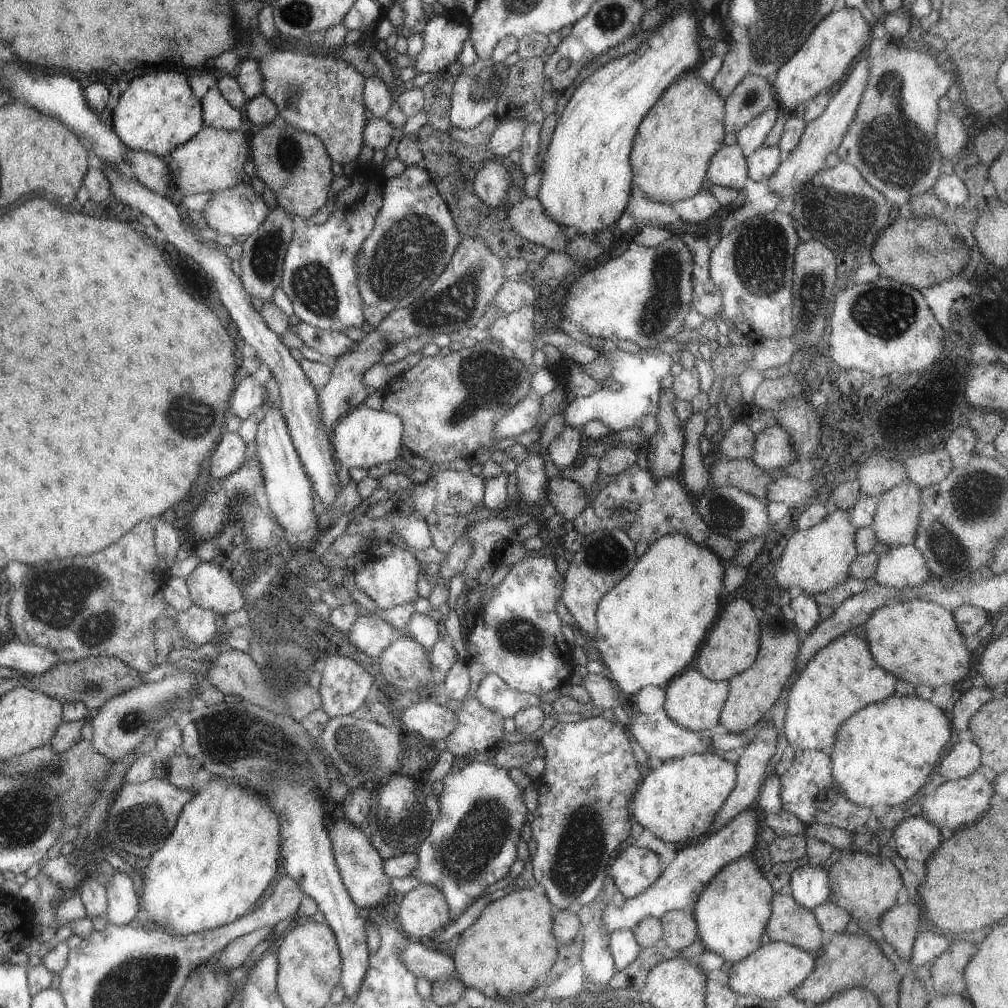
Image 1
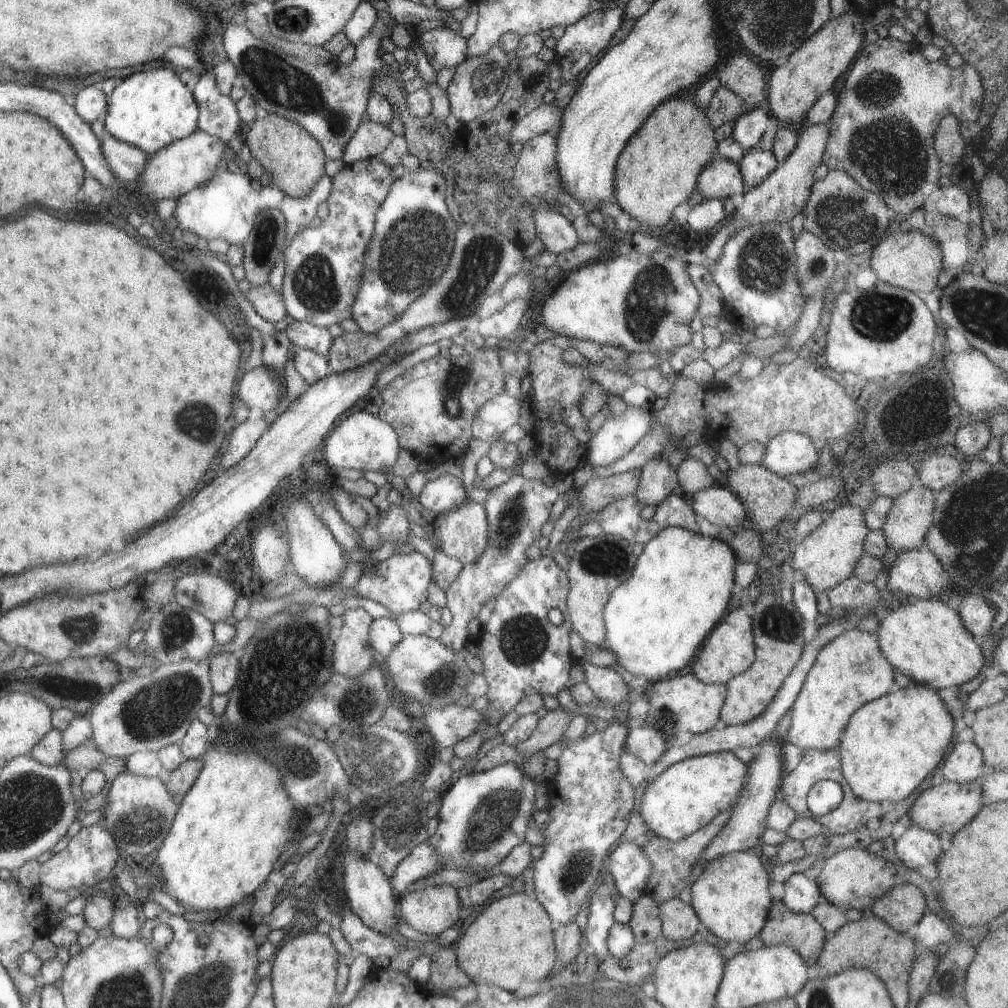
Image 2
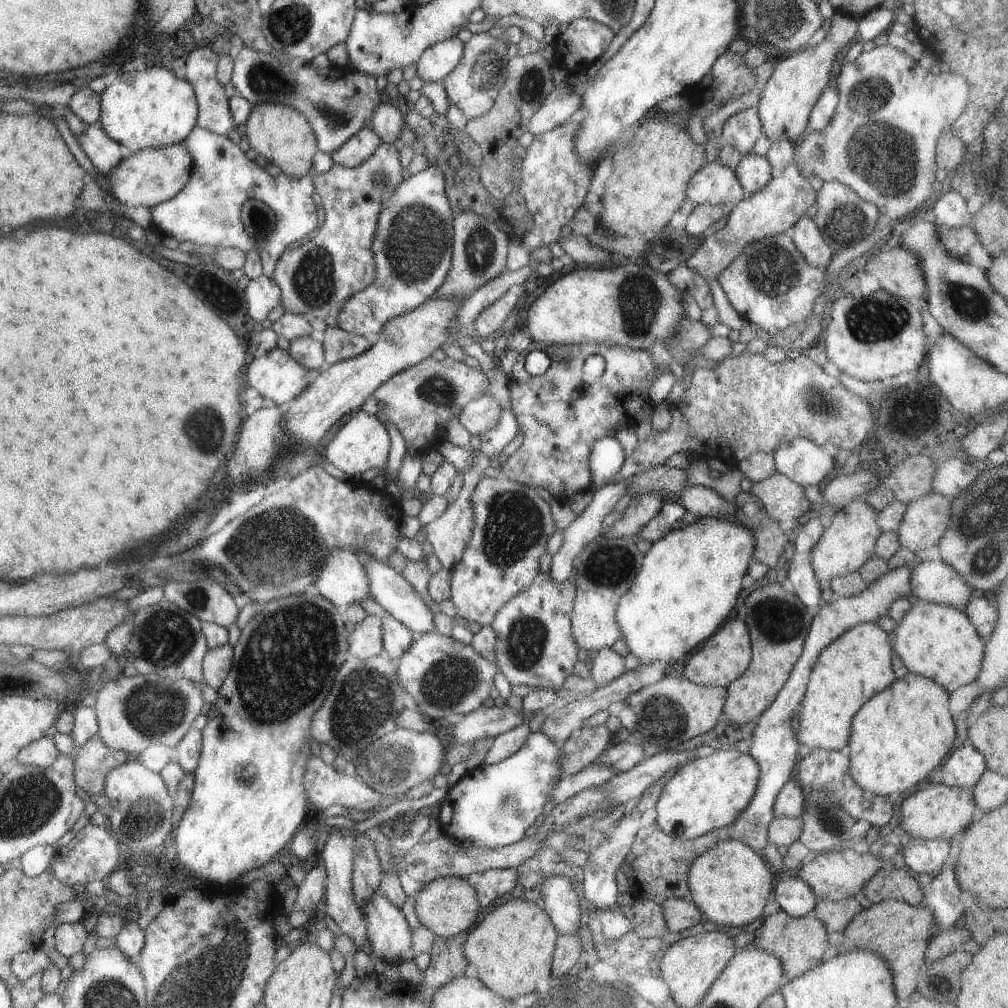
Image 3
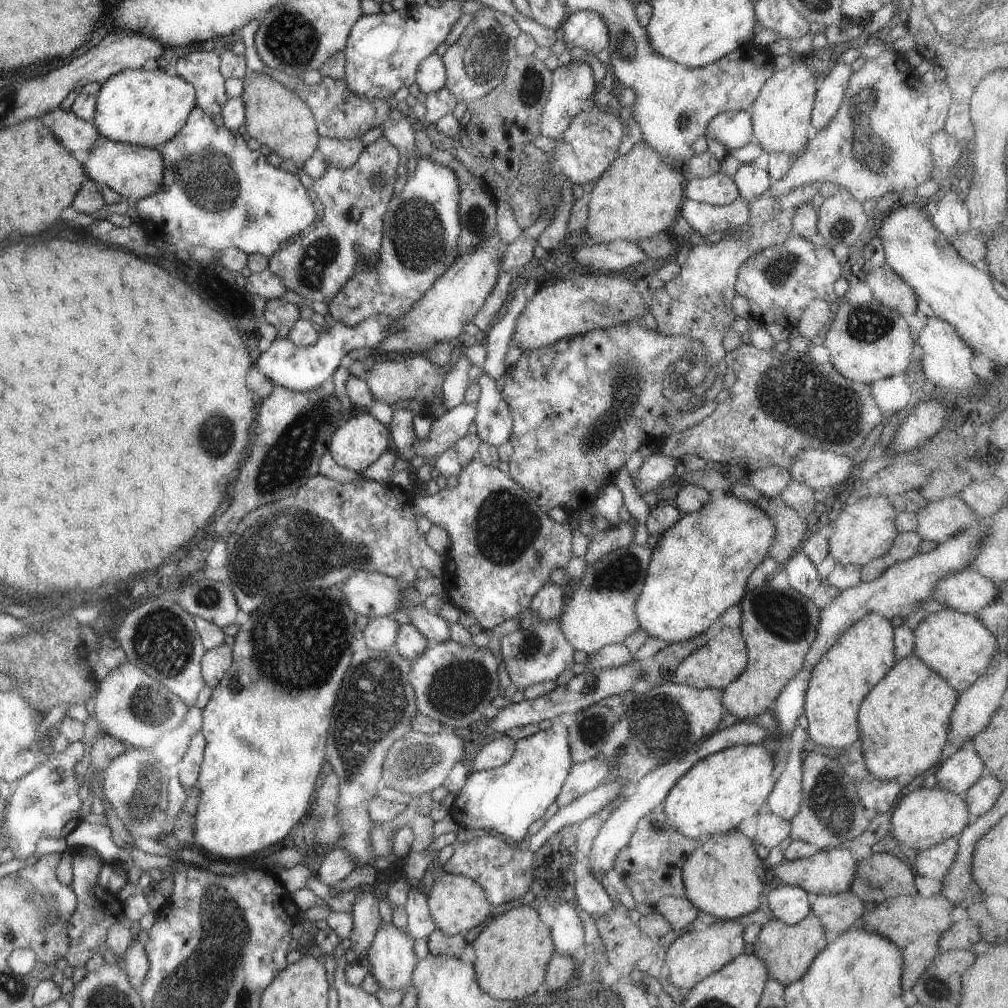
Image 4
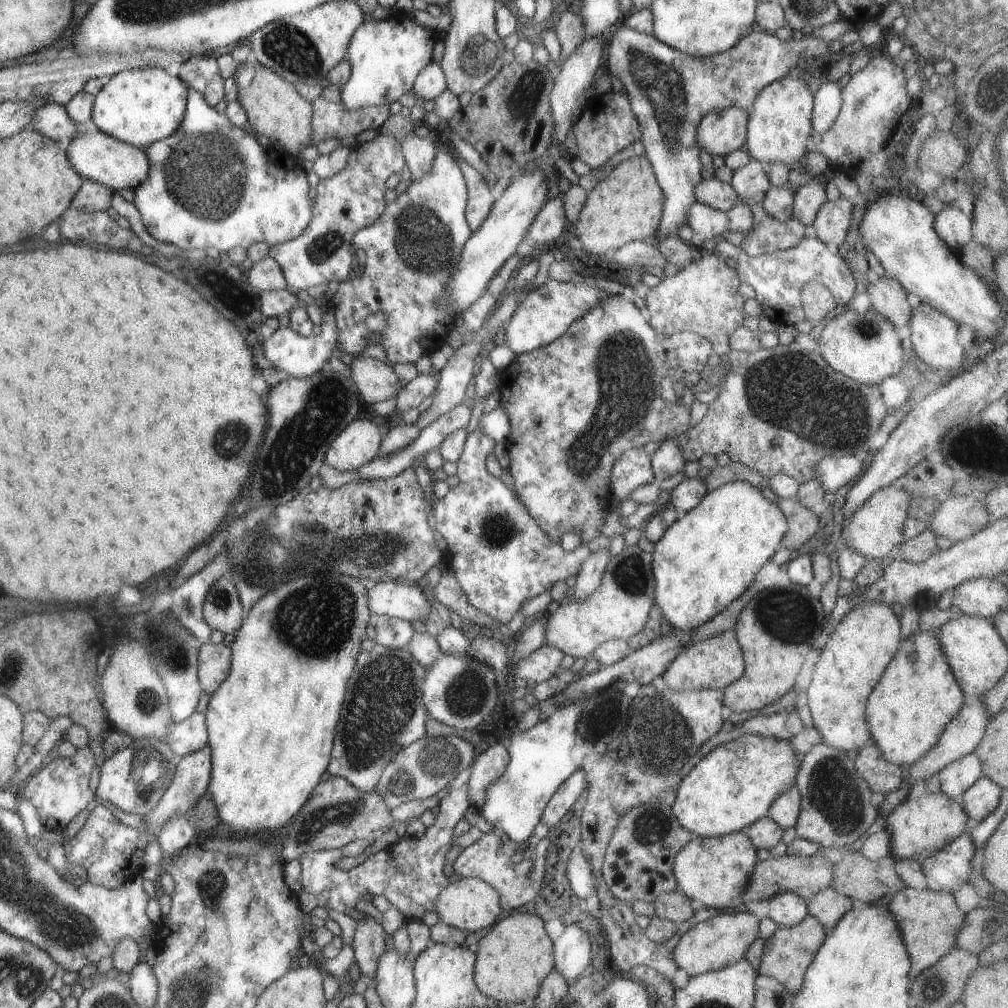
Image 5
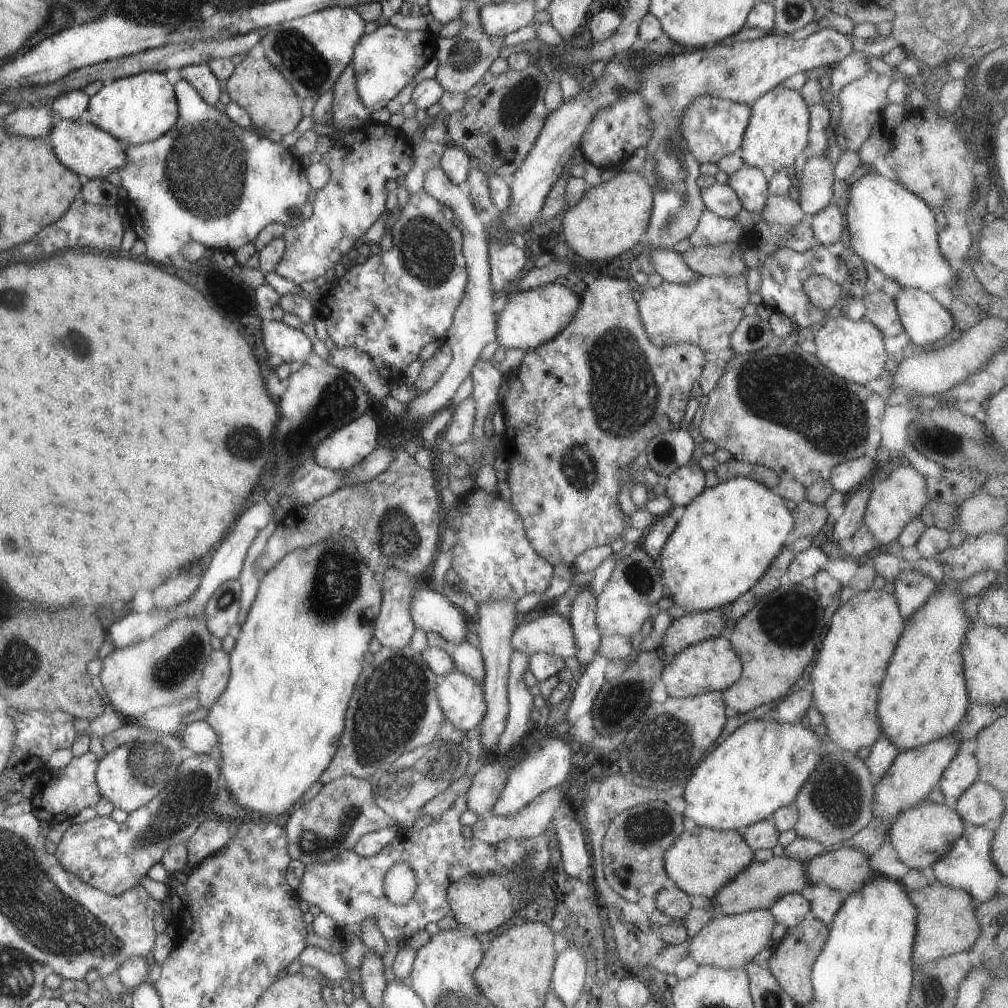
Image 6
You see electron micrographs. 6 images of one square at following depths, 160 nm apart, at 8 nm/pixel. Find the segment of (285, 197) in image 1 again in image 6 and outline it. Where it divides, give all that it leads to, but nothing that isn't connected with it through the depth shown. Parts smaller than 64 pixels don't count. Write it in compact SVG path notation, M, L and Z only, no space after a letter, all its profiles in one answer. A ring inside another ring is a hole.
M245 55L225 79L225 92L231 102L245 109L249 115L250 124L257 128L262 127L267 132L273 130L283 136L294 130L303 117L300 109L301 104L299 104L297 95L293 92L289 82L265 58L251 60Z

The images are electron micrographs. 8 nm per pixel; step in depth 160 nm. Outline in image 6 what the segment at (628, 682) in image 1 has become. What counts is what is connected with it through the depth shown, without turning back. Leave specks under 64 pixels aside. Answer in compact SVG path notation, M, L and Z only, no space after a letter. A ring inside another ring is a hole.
M733 477L721 481L716 486L704 488L687 506L683 515L677 521L673 532L668 536L663 548L660 550L660 555L657 558L659 565L657 566L662 582L663 596L671 598L679 608L685 610L685 614L702 610L713 610L717 607L730 605L735 599L738 599L744 592L747 592L760 578L761 575L769 568L772 560L777 556L777 553L787 545L789 540L789 532L793 528L792 512L783 505L783 499L777 496L770 488L764 484L759 484L756 480L751 480L747 477Z

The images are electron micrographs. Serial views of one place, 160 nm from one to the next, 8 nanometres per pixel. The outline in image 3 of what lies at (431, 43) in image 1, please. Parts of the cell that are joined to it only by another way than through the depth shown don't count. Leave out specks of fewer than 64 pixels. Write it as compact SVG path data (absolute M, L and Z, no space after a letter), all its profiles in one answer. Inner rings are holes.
M455 36L427 47L414 62L416 76L424 83L440 83L459 62L462 42Z

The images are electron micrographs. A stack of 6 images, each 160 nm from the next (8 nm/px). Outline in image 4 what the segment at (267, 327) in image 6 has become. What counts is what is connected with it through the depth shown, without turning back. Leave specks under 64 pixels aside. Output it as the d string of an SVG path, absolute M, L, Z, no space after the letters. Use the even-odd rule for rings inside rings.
M325 314L324 330L318 333L315 342L310 345L294 345L287 337L277 337L256 358L253 367L262 372L273 384L292 391L304 391L317 388L327 377L331 377L341 358L354 349L375 349L390 334L390 317L382 314L368 316L355 326L348 327Z

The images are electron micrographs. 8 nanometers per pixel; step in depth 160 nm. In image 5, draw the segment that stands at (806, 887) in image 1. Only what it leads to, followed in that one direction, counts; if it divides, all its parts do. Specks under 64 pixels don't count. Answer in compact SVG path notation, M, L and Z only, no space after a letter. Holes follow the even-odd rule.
M784 892L767 899L767 918L779 927L790 927L807 915L804 899L795 893Z

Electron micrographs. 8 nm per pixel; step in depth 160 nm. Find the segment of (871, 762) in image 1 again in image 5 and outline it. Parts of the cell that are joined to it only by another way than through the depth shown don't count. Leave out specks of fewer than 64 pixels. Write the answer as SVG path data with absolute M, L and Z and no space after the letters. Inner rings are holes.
M933 629L901 639L897 650L867 697L864 717L870 739L890 763L909 766L937 742L944 726L966 700L949 670Z

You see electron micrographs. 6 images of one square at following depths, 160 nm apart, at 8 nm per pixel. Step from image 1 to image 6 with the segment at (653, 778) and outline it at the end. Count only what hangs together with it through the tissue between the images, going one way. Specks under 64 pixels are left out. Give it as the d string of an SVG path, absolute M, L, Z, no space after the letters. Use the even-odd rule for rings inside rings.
M768 718L751 719L728 734L693 770L683 792L683 800L687 804L683 818L687 816L697 826L718 831L737 830L741 826L769 819L772 812L795 800L801 787L816 770L821 757L832 748L827 736L821 738L811 727L800 722L778 723Z

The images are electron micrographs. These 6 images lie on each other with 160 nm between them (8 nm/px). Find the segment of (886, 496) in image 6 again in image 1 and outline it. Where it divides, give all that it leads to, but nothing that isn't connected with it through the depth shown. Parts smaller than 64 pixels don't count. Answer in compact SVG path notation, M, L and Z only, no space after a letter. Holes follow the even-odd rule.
M836 509L823 520L808 529L797 529L778 558L773 572L780 589L803 592L810 597L828 591L841 584L848 576L848 566L858 553L854 536L856 528L851 524L847 511Z

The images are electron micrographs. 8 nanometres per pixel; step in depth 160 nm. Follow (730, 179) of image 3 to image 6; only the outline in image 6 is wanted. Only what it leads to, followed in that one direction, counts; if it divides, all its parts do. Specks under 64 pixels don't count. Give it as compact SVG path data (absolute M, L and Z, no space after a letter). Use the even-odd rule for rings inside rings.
M714 183L700 192L705 209L724 219L733 219L741 210L737 195L727 184Z

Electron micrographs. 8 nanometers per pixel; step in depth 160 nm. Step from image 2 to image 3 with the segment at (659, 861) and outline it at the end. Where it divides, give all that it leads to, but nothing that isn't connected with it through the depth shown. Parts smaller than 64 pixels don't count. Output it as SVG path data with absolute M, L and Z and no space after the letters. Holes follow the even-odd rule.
M654 821L641 827L633 837L629 850L619 863L628 883L628 894L633 898L653 901L660 905L669 897L686 898L688 892L687 873L690 864L715 841L720 840L723 830L712 830L689 840L679 840L666 835Z

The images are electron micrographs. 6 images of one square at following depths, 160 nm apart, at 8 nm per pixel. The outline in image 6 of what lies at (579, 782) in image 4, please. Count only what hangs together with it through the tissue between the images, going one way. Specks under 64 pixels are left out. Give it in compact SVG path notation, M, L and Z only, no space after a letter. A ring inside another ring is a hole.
M551 787L514 813L477 818L471 826L472 837L484 843L536 837L550 826L562 798L563 790Z

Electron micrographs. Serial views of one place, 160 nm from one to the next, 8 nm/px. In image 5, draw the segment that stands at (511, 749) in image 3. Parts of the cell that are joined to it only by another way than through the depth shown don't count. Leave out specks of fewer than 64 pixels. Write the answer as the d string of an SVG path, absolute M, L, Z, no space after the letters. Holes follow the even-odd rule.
M496 742L489 746L469 766L470 775L467 781L469 802L473 807L480 809L485 802L487 787L505 770L508 761L508 752L505 744Z

